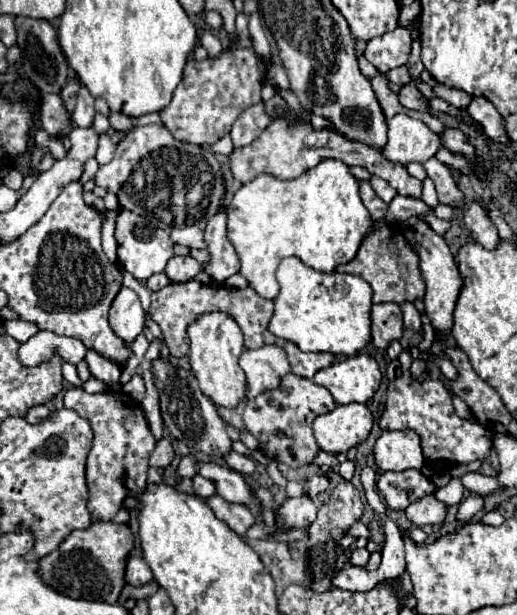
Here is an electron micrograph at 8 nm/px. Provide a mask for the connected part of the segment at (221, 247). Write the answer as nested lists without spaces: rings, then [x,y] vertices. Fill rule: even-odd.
[[[225,205],[207,221],[205,243],[209,261],[205,265],[205,273],[215,281],[225,281],[239,271],[239,259],[235,255],[233,245],[227,239],[227,211]]]

